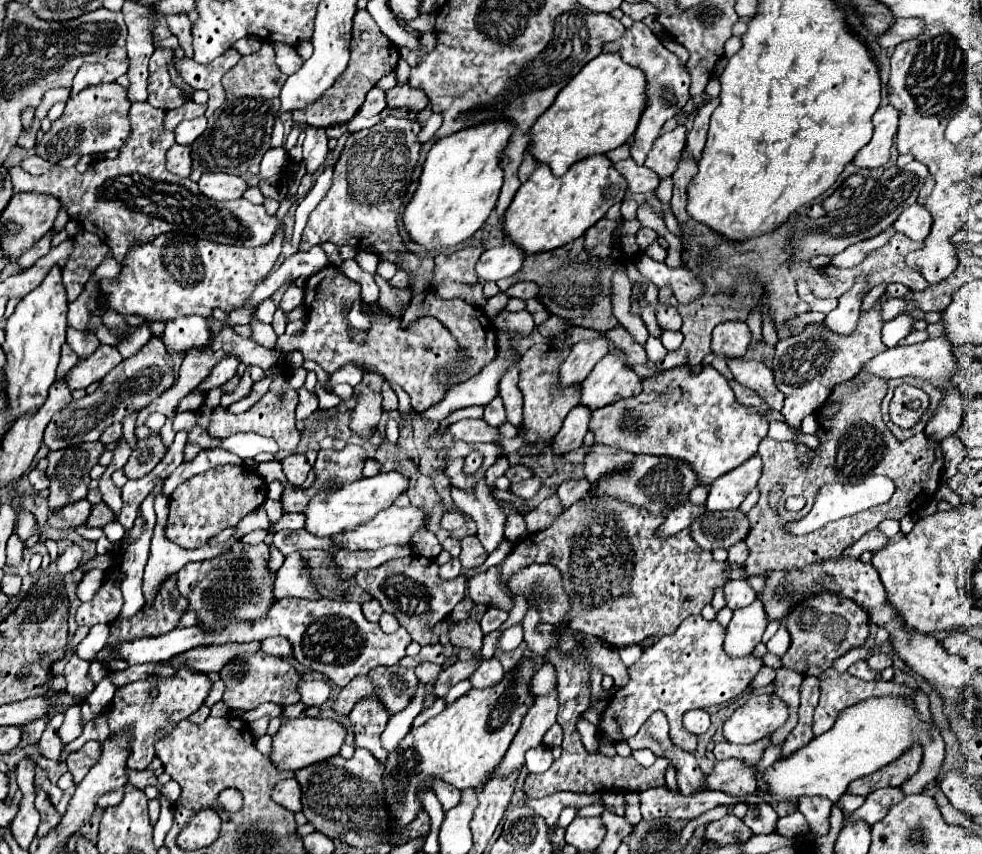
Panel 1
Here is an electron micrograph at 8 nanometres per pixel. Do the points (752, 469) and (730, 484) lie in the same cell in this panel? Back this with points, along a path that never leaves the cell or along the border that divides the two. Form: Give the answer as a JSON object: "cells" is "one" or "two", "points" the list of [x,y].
{"cells":"one","points":[[745,485]]}

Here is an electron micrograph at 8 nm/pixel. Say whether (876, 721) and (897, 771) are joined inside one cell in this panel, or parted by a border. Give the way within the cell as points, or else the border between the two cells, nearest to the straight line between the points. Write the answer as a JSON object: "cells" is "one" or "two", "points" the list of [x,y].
{"cells":"two","points":[[846,790],[858,778],[868,777],[868,774],[876,773],[876,770],[880,770],[880,768],[895,762],[914,744],[919,743],[922,746]]}

